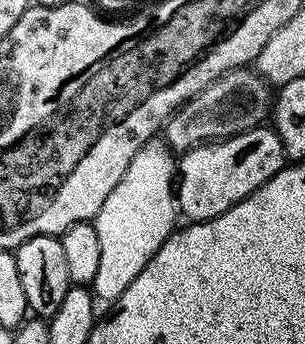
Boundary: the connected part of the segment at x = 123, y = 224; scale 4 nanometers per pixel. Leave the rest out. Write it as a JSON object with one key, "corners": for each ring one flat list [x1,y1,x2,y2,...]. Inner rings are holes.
{"corners":[[156,144,143,145,138,155,134,155,130,167,126,167,126,175,122,175,122,183,118,183,118,187,110,191,110,199,102,203,102,211,95,219,98,243,102,247,102,259,98,263,98,275,94,275,90,288,101,302,104,300,115,303,120,300,126,287,134,283,136,276,159,251,177,224,174,153,167,144]]}

